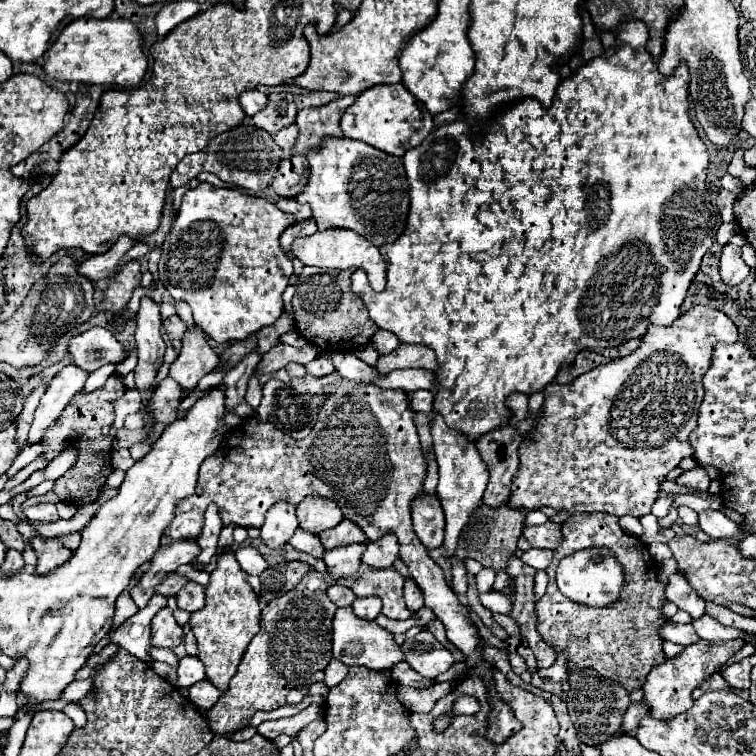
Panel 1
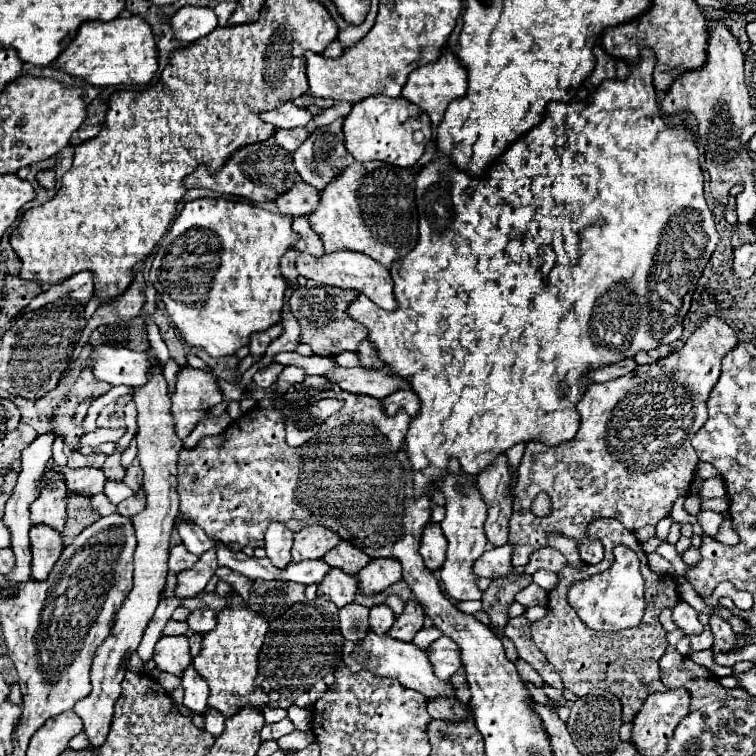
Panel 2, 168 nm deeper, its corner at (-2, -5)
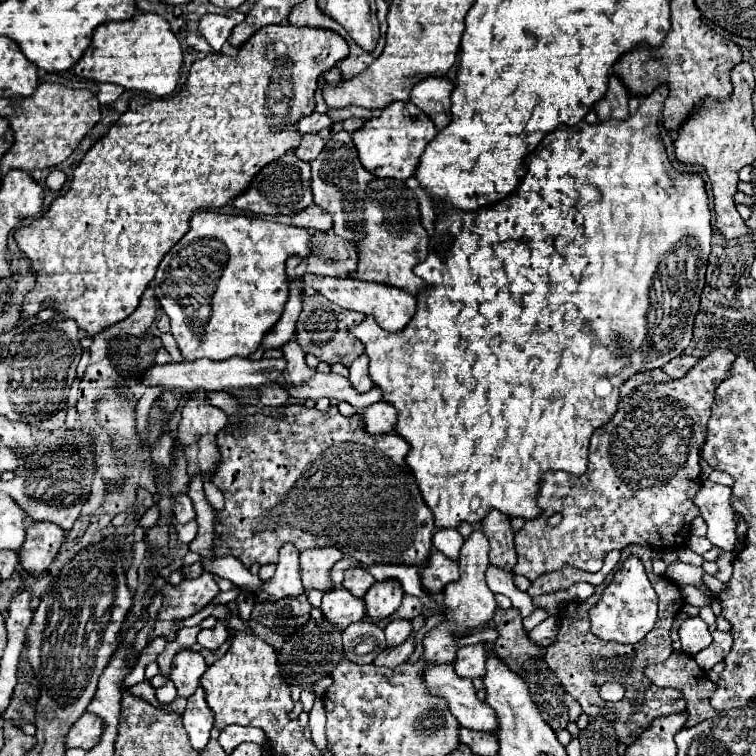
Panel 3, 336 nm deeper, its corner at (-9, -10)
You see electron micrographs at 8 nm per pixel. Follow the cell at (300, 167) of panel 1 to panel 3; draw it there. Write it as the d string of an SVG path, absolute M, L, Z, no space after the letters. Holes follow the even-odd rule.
M315 204L309 210L295 214L291 218L291 224L299 228L307 228L307 230L319 230L319 232L329 232L333 228L333 220L329 218L329 214L325 214L325 210L321 210Z

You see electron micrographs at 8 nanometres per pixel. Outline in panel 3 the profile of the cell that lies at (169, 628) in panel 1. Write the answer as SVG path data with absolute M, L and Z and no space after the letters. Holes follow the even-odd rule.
M183 650L173 658L171 666L171 682L177 688L177 694L183 698L189 698L197 686L201 676L207 672L207 664L199 652Z

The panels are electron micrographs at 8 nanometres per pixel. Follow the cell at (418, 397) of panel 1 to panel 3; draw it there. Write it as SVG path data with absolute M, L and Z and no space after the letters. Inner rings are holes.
M377 402L363 408L361 418L369 434L389 434L393 430L393 422L397 422L397 414L387 402Z

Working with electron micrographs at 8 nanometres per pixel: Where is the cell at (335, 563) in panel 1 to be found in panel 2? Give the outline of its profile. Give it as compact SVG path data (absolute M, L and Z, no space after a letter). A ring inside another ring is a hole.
M332 567L324 575L322 583L318 585L318 595L328 597L330 601L336 603L336 607L344 607L344 605L352 603L356 591L358 591L356 575L346 573L342 569L336 569L336 567Z

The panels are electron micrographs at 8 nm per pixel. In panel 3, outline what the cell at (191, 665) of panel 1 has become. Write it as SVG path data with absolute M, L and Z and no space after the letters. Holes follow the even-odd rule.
M201 686L195 690L195 694L187 700L187 708L183 714L185 730L191 736L191 744L197 752L203 752L213 730L213 712L209 706L205 706L205 690Z

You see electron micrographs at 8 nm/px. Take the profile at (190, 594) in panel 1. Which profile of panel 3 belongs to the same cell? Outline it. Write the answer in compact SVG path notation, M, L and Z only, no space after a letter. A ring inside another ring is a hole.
M217 622L213 630L201 630L197 636L197 642L207 650L217 650L227 638L229 638L229 630L221 622Z

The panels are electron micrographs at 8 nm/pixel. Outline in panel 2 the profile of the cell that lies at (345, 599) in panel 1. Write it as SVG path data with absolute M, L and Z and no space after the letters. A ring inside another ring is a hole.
M348 603L340 607L340 631L346 639L358 641L368 631L368 607L358 603Z

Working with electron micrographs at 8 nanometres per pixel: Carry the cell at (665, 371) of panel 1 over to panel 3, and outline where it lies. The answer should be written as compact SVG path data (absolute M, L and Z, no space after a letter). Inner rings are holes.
M715 350L701 358L687 376L663 384L643 384L633 390L631 396L621 398L619 410L605 426L593 432L589 448L589 470L583 476L569 476L565 472L543 474L539 506L543 514L535 520L527 520L525 526L515 534L517 566L513 574L521 574L531 582L547 572L555 572L563 566L573 566L585 572L597 572L603 566L603 558L613 548L625 548L629 544L641 544L647 548L673 548L685 546L691 530L693 518L699 516L697 506L693 506L693 494L701 486L699 478L699 454L705 438L705 426L711 416L711 404L719 382L731 376L731 366L735 362L731 350ZM561 514L557 526L549 526L547 518Z

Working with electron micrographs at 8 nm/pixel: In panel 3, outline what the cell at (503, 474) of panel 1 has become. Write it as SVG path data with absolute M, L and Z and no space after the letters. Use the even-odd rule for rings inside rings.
M493 510L493 514L489 514L483 522L481 522L481 530L489 540L489 562L497 568L503 568L507 572L511 572L517 564L517 556L515 556L515 544L513 544L513 530L509 524L509 518L505 518L505 514Z

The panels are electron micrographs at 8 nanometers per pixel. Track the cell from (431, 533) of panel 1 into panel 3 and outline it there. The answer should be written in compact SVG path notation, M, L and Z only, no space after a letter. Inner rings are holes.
M431 554L427 566L421 570L421 586L427 594L439 594L455 580L459 580L459 566L443 554Z

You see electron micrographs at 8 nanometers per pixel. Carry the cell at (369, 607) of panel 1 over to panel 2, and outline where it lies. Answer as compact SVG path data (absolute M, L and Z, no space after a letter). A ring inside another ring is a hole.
M376 605L376 607L370 609L368 621L370 621L370 629L372 629L374 633L384 635L384 633L388 633L388 629L390 629L392 623L394 623L394 613L392 613L392 609L386 607L386 605Z

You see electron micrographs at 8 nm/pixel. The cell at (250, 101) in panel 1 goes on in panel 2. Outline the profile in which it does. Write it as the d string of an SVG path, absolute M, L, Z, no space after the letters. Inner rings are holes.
M284 103L284 105L280 105L278 109L262 111L262 113L258 113L258 115L260 115L262 121L272 123L274 127L280 127L280 129L304 127L304 125L308 125L308 121L312 119L312 115L308 113L308 109L296 107L296 105L292 105L292 103Z

